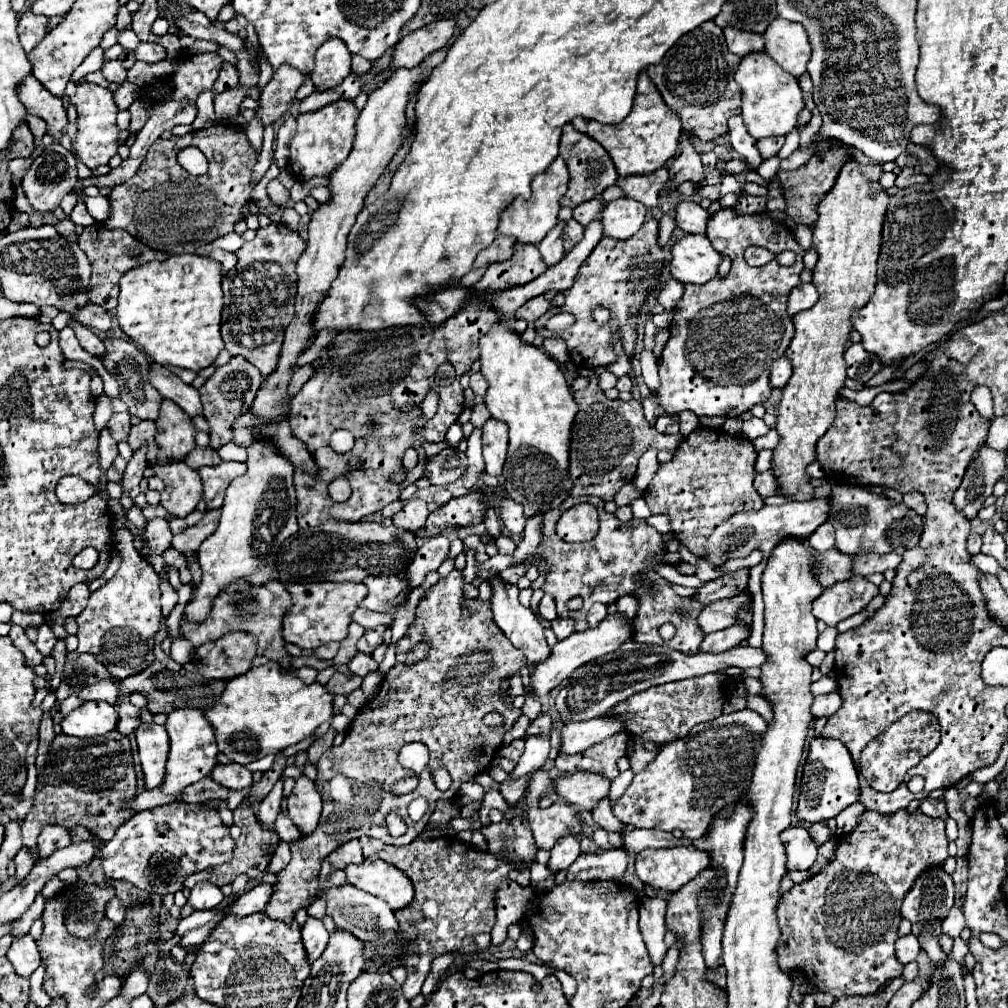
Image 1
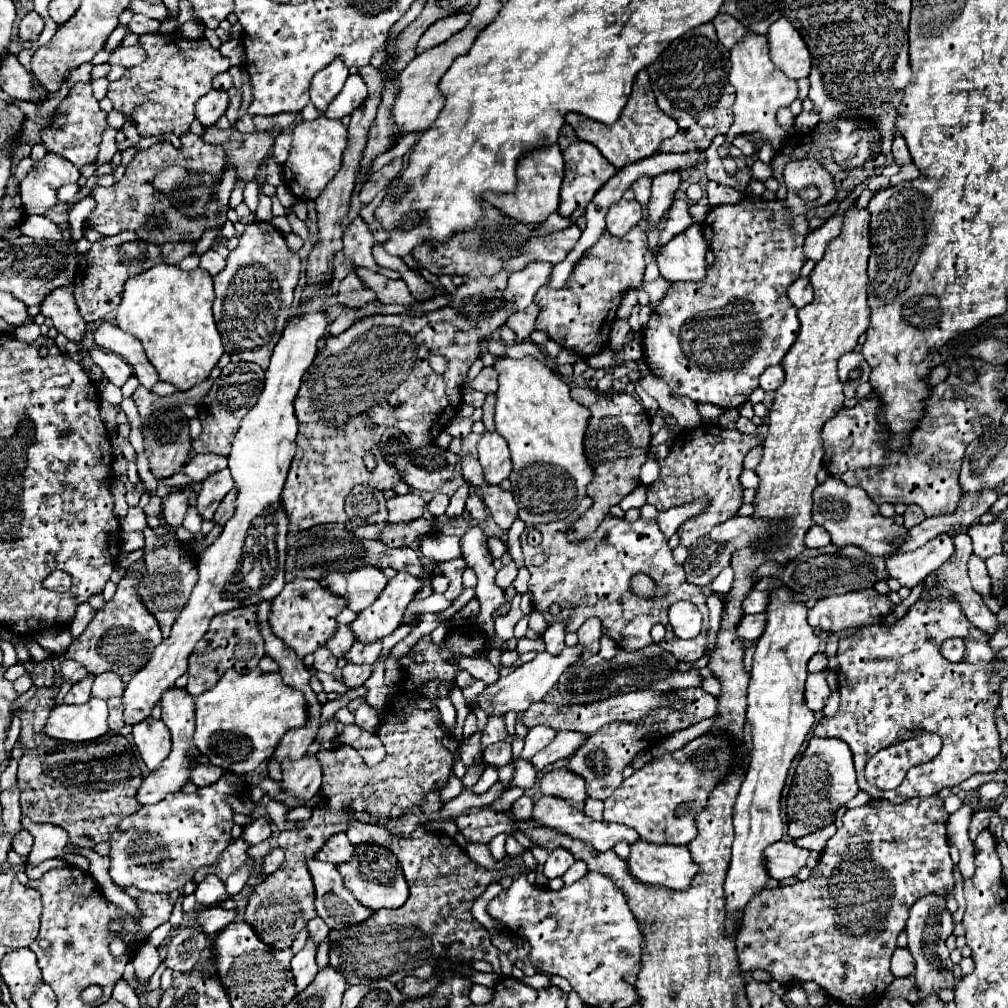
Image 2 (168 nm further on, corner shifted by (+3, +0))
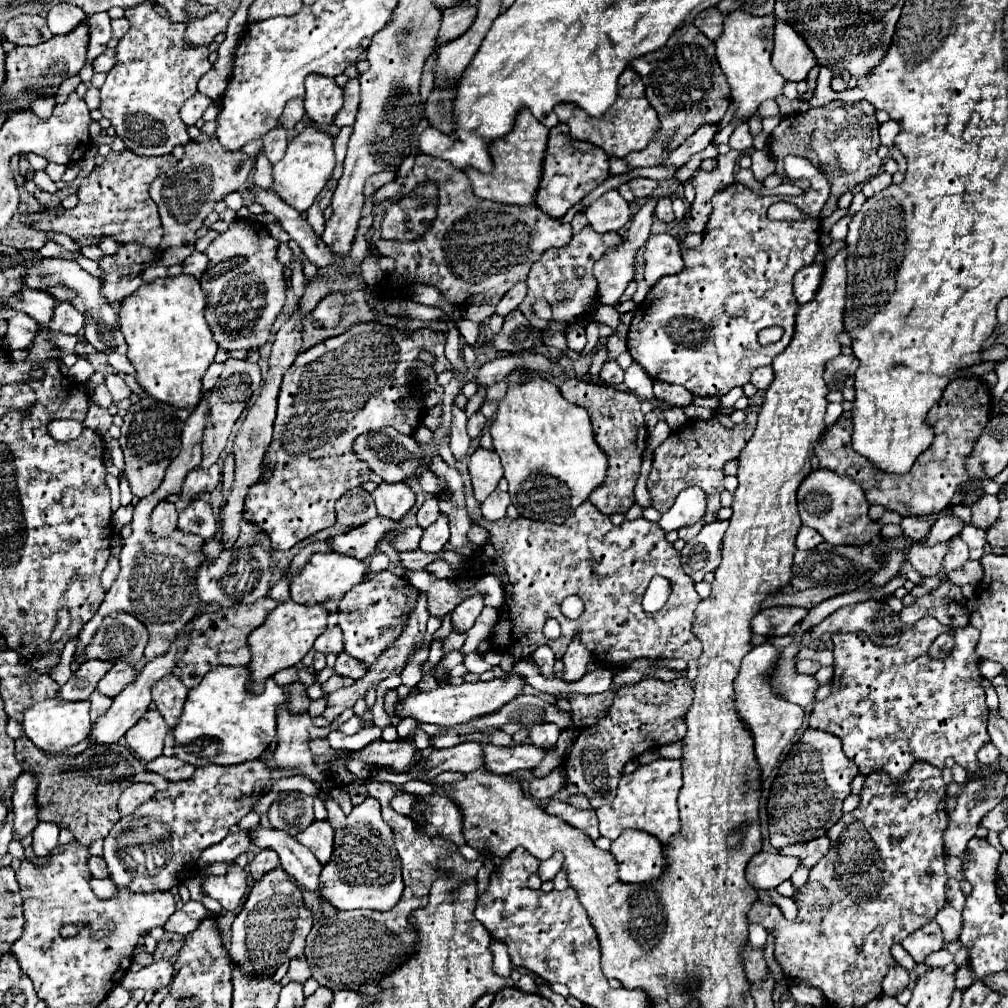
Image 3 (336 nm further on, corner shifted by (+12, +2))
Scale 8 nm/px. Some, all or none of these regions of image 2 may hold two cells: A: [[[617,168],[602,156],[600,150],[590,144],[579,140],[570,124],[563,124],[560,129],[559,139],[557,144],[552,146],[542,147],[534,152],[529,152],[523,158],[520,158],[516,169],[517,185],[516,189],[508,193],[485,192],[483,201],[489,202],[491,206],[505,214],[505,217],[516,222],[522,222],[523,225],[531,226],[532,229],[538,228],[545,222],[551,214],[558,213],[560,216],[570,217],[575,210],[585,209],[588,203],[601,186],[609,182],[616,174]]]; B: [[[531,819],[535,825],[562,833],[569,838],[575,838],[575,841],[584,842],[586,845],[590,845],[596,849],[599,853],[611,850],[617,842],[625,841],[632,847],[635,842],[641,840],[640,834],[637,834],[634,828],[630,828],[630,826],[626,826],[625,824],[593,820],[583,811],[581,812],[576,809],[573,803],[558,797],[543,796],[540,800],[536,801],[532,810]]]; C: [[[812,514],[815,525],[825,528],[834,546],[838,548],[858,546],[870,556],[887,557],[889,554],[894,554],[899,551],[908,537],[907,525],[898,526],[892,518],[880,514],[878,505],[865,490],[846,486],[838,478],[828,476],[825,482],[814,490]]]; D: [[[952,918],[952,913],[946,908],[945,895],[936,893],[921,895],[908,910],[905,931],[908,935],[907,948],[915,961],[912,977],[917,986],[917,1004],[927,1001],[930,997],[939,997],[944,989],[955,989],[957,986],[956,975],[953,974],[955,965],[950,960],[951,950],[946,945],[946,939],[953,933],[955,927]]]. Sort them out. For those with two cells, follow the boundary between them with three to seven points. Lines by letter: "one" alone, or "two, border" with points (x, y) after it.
A: two, border (557, 143), (564, 163), (564, 174), (559, 191), (558, 212)
B: one
C: one
D: one

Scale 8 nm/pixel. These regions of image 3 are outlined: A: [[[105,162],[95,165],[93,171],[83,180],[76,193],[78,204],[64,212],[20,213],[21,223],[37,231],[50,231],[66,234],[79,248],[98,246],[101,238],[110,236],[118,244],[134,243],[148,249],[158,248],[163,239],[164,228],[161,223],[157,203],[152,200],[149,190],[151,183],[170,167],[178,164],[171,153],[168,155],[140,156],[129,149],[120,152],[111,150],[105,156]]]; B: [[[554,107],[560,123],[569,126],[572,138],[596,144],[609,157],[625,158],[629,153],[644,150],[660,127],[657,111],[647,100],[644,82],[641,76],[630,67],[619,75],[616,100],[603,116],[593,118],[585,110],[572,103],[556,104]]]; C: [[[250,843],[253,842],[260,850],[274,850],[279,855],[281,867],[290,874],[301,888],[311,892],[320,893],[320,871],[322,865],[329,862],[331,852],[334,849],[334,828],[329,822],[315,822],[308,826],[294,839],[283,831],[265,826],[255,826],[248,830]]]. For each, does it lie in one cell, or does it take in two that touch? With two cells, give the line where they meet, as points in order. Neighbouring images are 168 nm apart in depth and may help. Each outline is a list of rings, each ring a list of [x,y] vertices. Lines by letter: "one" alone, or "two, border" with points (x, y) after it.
A: one
B: one
C: two, border (295, 839), (304, 845), (322, 864)

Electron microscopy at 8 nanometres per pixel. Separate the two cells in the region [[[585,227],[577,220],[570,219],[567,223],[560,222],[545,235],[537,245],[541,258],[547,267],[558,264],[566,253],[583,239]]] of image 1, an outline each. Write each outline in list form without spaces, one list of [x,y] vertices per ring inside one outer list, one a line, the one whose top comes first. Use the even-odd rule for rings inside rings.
[[[570,219],[565,223],[561,238],[563,241],[563,249],[566,250],[566,253],[569,253],[569,251],[583,239],[584,231],[585,227],[579,224],[577,220]]]
[[[557,223],[549,233],[545,235],[544,240],[537,245],[541,258],[547,267],[558,264],[566,250],[563,249],[563,241],[561,238],[562,230],[564,230],[565,223]]]

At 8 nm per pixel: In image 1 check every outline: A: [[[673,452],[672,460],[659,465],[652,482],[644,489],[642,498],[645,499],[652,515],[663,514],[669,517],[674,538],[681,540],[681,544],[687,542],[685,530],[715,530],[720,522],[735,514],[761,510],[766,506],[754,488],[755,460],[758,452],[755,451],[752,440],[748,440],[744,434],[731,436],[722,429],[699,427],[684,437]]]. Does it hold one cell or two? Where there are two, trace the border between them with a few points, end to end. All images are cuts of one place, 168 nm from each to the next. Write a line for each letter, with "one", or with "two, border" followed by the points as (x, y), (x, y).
A: one

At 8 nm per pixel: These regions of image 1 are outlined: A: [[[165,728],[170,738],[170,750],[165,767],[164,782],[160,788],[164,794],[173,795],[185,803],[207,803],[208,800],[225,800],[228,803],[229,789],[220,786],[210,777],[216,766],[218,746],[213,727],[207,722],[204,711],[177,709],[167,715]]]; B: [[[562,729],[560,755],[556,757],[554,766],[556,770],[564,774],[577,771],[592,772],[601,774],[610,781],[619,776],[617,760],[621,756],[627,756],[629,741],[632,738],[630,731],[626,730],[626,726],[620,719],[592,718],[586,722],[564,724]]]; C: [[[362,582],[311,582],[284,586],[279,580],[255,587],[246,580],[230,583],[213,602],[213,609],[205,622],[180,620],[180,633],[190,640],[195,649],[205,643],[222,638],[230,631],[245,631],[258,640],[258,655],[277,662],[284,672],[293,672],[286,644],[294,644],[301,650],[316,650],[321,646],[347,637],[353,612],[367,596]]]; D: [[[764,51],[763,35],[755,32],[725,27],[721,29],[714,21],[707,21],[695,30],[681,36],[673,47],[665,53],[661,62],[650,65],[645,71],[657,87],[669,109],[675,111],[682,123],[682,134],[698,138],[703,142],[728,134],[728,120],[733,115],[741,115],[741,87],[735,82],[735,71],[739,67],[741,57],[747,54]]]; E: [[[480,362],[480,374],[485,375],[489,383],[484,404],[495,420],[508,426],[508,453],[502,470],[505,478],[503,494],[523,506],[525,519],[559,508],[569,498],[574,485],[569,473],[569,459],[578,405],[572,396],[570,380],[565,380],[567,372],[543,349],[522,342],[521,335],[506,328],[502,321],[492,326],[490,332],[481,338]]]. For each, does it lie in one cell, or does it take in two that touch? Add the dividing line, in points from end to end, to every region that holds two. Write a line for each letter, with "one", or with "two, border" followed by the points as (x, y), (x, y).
A: two, border (209, 777), (203, 777), (199, 781), (188, 785), (179, 797)
B: two, border (625, 729), (608, 735), (602, 741), (594, 743), (579, 753), (571, 755), (560, 754)
C: two, border (286, 586), (290, 604), (282, 615), (281, 621), (281, 635), (286, 642)
D: two, border (723, 29), (722, 34), (726, 47), (740, 57)
E: one

